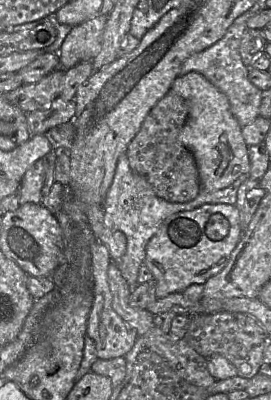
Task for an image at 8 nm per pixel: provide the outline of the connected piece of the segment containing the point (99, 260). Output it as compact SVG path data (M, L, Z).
M95 239L90 244L90 253L94 302L88 319L87 336L94 341L99 359L124 357L133 348L139 336L113 309L113 297L108 280L108 269L112 263L110 252L104 243Z

